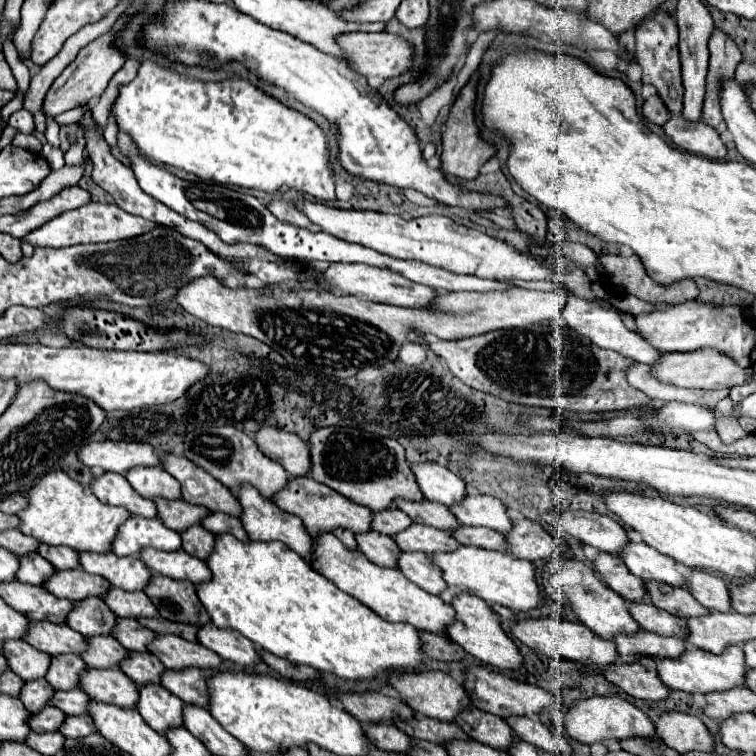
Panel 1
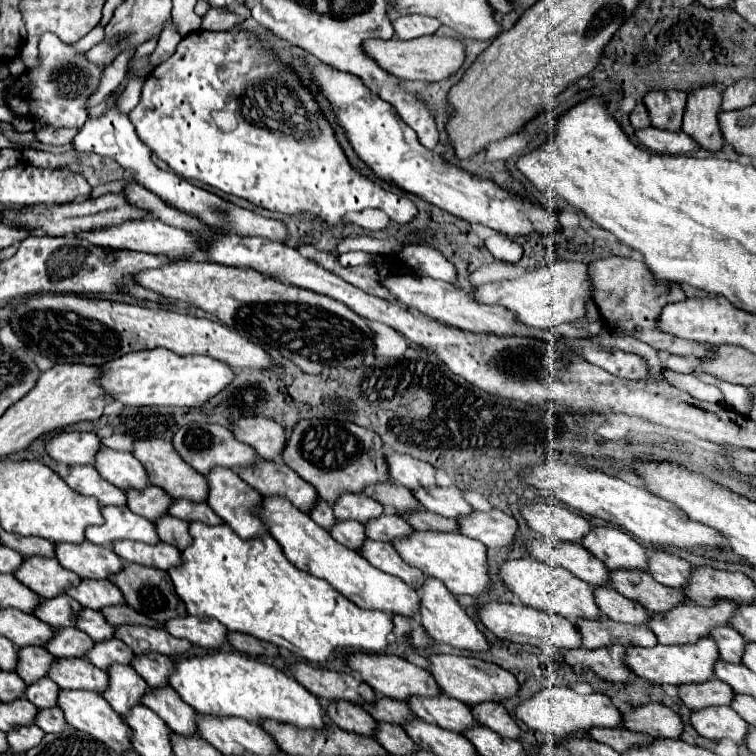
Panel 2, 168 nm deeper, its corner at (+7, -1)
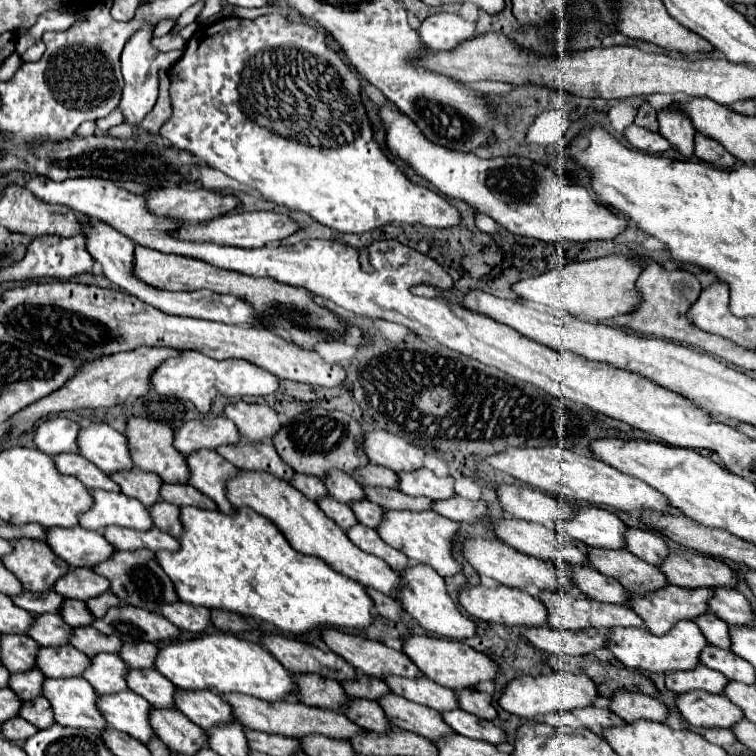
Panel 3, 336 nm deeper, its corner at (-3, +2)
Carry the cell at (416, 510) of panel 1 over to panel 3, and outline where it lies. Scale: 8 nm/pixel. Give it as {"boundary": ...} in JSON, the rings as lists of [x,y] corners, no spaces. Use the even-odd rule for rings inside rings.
{"boundary":[[[367,463],[363,465],[363,469],[355,469],[355,473],[351,475],[359,485],[381,485],[381,487],[397,487],[397,477],[391,469],[381,467],[381,465],[373,465]]]}

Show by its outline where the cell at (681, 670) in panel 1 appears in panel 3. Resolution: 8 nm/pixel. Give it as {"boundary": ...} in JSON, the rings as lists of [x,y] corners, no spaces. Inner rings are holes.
{"boundary":[[[677,621],[671,633],[661,637],[651,635],[647,629],[631,629],[631,627],[615,627],[607,629],[607,649],[625,665],[651,673],[667,673],[667,671],[687,671],[699,663],[699,653],[707,645],[701,629],[691,621]]]}

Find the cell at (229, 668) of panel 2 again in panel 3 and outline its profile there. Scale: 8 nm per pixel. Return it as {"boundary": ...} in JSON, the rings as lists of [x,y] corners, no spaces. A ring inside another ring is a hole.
{"boundary":[[[215,631],[189,641],[163,643],[157,651],[153,669],[179,689],[209,689],[217,695],[245,693],[263,701],[283,701],[295,693],[291,673],[265,647],[233,633]]]}

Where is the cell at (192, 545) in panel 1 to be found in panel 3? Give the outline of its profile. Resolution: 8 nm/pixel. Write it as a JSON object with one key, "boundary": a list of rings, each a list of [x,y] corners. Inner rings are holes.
{"boundary":[[[157,501],[155,505],[149,507],[149,515],[155,523],[155,527],[163,529],[165,533],[179,537],[181,535],[181,521],[179,521],[179,507],[165,503],[165,501]]]}

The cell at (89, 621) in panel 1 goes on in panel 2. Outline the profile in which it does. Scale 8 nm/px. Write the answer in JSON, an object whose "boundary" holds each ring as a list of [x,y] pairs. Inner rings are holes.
{"boundary":[[[63,594],[51,600],[45,600],[43,604],[37,606],[37,610],[33,612],[39,620],[51,624],[53,628],[75,628],[75,620],[77,620],[77,612],[81,612],[81,604],[77,604],[77,600],[73,600],[71,596]]]}

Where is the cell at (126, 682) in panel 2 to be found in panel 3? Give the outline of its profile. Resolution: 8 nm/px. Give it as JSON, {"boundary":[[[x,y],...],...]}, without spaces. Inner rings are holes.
{"boundary":[[[99,653],[95,655],[95,659],[91,659],[91,665],[83,673],[83,677],[97,693],[119,693],[127,689],[127,669],[129,667],[123,661],[119,661],[117,655]]]}

